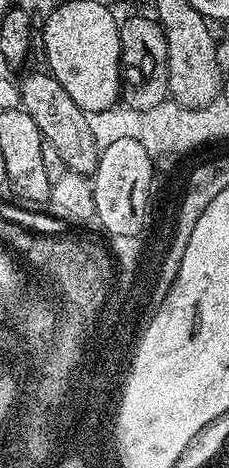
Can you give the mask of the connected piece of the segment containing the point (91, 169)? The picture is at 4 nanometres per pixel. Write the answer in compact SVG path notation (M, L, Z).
M48 72L29 74L25 79L20 79L19 89L21 91L20 109L26 110L31 120L39 124L39 132L47 142L55 144L59 156L65 161L68 169L92 176L97 170L99 149L96 146L95 137L91 134L90 125L87 124L86 111L81 110L79 104L71 100L71 96L67 96L63 84L59 84L59 80L55 80Z

